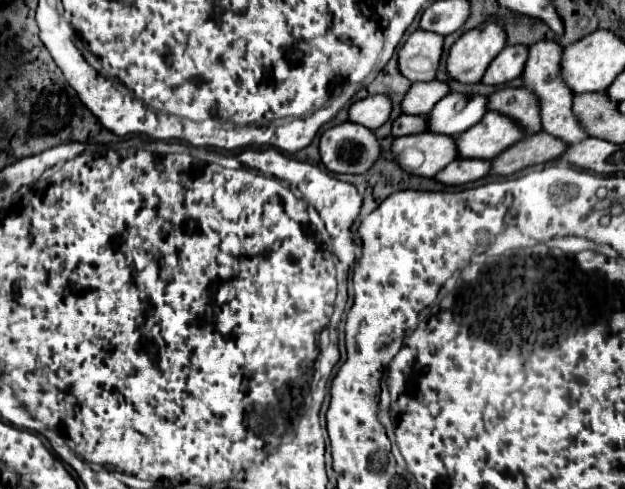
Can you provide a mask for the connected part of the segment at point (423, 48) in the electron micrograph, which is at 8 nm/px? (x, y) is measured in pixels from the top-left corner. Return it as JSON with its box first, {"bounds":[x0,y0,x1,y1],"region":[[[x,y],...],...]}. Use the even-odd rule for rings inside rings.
{"bounds":[398,30,442,82],"region":[[[416,30],[406,44],[400,48],[398,52],[398,70],[404,78],[408,78],[410,82],[426,82],[432,80],[436,70],[438,70],[438,60],[442,56],[442,36],[434,34],[434,32],[424,32],[424,30]],[[414,56],[424,56],[430,60],[432,68],[428,72],[416,72],[412,68],[408,68],[408,60]]]}

